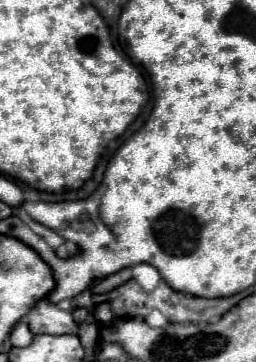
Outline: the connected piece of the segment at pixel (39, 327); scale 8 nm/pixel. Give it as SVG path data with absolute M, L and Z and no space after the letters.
M49 300L37 302L27 314L27 324L33 334L79 334L79 324L73 320L71 312L59 310Z

